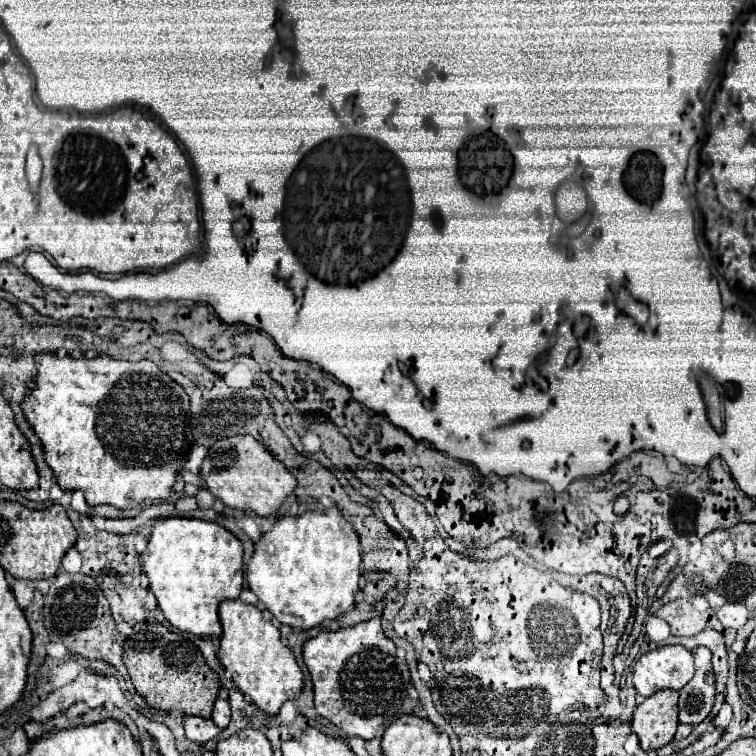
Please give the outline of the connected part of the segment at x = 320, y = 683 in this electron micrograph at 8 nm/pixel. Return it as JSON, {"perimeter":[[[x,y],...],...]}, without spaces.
{"perimeter":[[[378,616],[310,638],[304,644],[304,662],[314,682],[316,712],[348,736],[372,740],[378,728],[390,726],[402,714],[402,702],[412,684],[410,670],[404,660],[398,660],[396,646],[384,636]]]}

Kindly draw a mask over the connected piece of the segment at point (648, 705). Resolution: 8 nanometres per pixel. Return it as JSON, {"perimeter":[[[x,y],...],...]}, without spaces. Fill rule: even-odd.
{"perimeter":[[[660,690],[636,706],[632,732],[640,738],[640,746],[644,750],[662,748],[674,738],[678,726],[676,704],[676,690]]]}

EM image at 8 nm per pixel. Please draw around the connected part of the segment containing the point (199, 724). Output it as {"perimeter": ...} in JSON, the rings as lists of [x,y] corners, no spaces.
{"perimeter":[[[186,716],[184,730],[186,730],[186,738],[198,744],[204,744],[220,734],[220,728],[210,718],[200,718],[200,716]]]}

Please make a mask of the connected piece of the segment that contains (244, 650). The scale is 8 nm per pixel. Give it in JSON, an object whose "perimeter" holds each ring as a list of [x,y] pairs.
{"perimeter":[[[226,600],[220,604],[218,614],[224,628],[218,660],[232,674],[232,680],[242,694],[250,696],[260,710],[278,714],[280,706],[286,700],[294,700],[304,688],[304,674],[292,650],[282,642],[278,628],[270,620],[264,620],[262,612],[252,604]]]}

